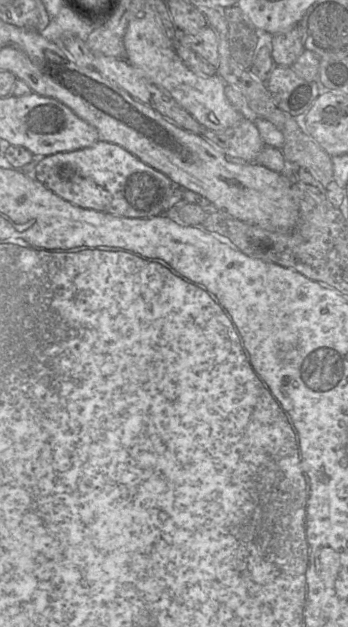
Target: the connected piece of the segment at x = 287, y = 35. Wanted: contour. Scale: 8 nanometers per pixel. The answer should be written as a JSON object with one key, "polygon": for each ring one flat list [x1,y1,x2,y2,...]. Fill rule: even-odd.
{"polygon":[[299,23,296,27,273,35,271,41,271,56,275,66,292,67,304,50,303,39,299,30]]}

